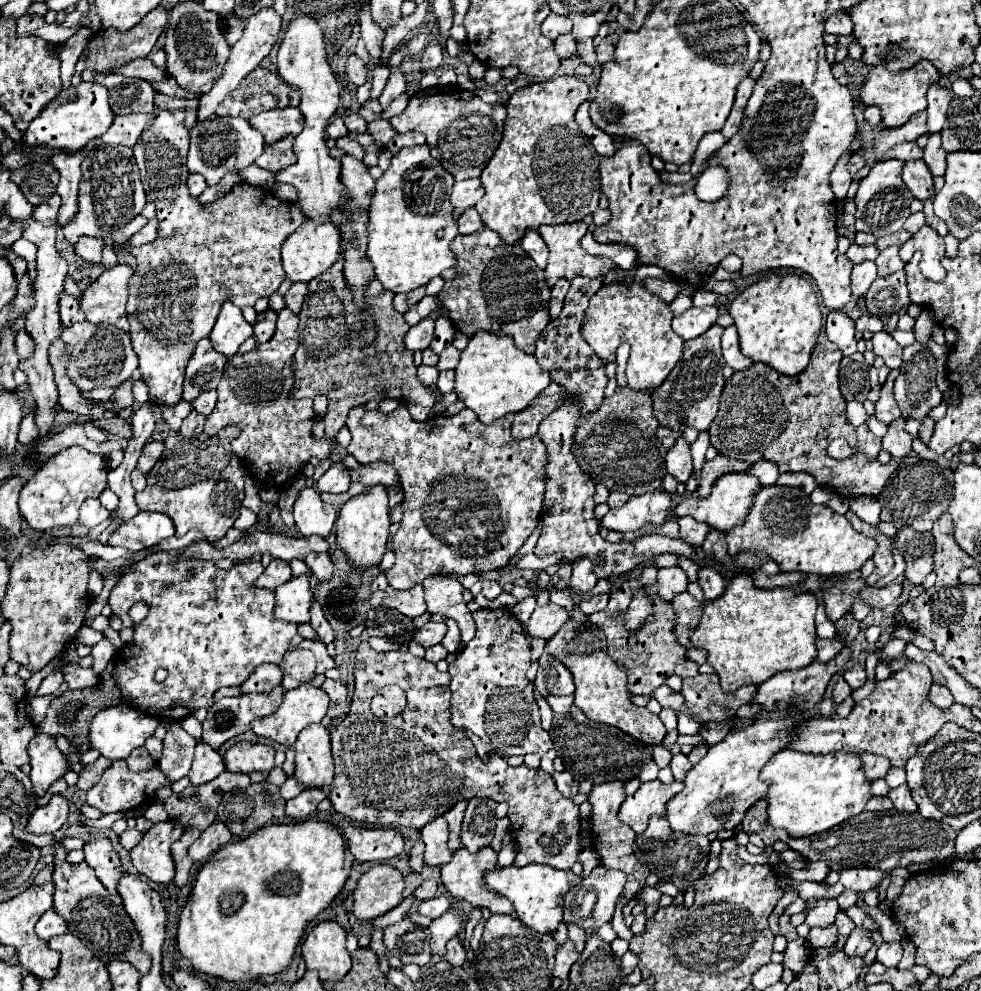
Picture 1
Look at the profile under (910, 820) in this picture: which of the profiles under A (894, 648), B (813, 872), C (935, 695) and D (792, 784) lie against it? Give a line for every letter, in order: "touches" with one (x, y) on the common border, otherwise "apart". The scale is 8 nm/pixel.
A: apart
B: touches (822, 861)
C: apart
D: touches (815, 834)

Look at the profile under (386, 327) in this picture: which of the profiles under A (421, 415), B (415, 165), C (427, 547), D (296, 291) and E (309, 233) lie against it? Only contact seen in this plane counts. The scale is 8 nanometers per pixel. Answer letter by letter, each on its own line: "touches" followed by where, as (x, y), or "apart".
A: touches (420, 404)
B: touches (384, 287)
C: touches (350, 410)
D: touches (304, 298)
E: touches (326, 270)

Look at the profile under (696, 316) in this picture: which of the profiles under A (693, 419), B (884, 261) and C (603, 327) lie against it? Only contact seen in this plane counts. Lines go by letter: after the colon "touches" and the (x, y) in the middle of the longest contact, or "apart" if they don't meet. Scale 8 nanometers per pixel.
A: touches (700, 335)
B: apart
C: touches (675, 331)

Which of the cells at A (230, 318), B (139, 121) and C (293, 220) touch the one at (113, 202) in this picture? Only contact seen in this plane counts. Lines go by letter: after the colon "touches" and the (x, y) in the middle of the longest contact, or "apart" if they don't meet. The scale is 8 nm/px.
A: apart
B: touches (117, 145)
C: touches (139, 174)

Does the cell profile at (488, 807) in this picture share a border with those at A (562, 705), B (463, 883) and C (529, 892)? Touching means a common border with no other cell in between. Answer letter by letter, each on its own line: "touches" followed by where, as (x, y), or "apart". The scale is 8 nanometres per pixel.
A: apart
B: touches (474, 852)
C: apart

